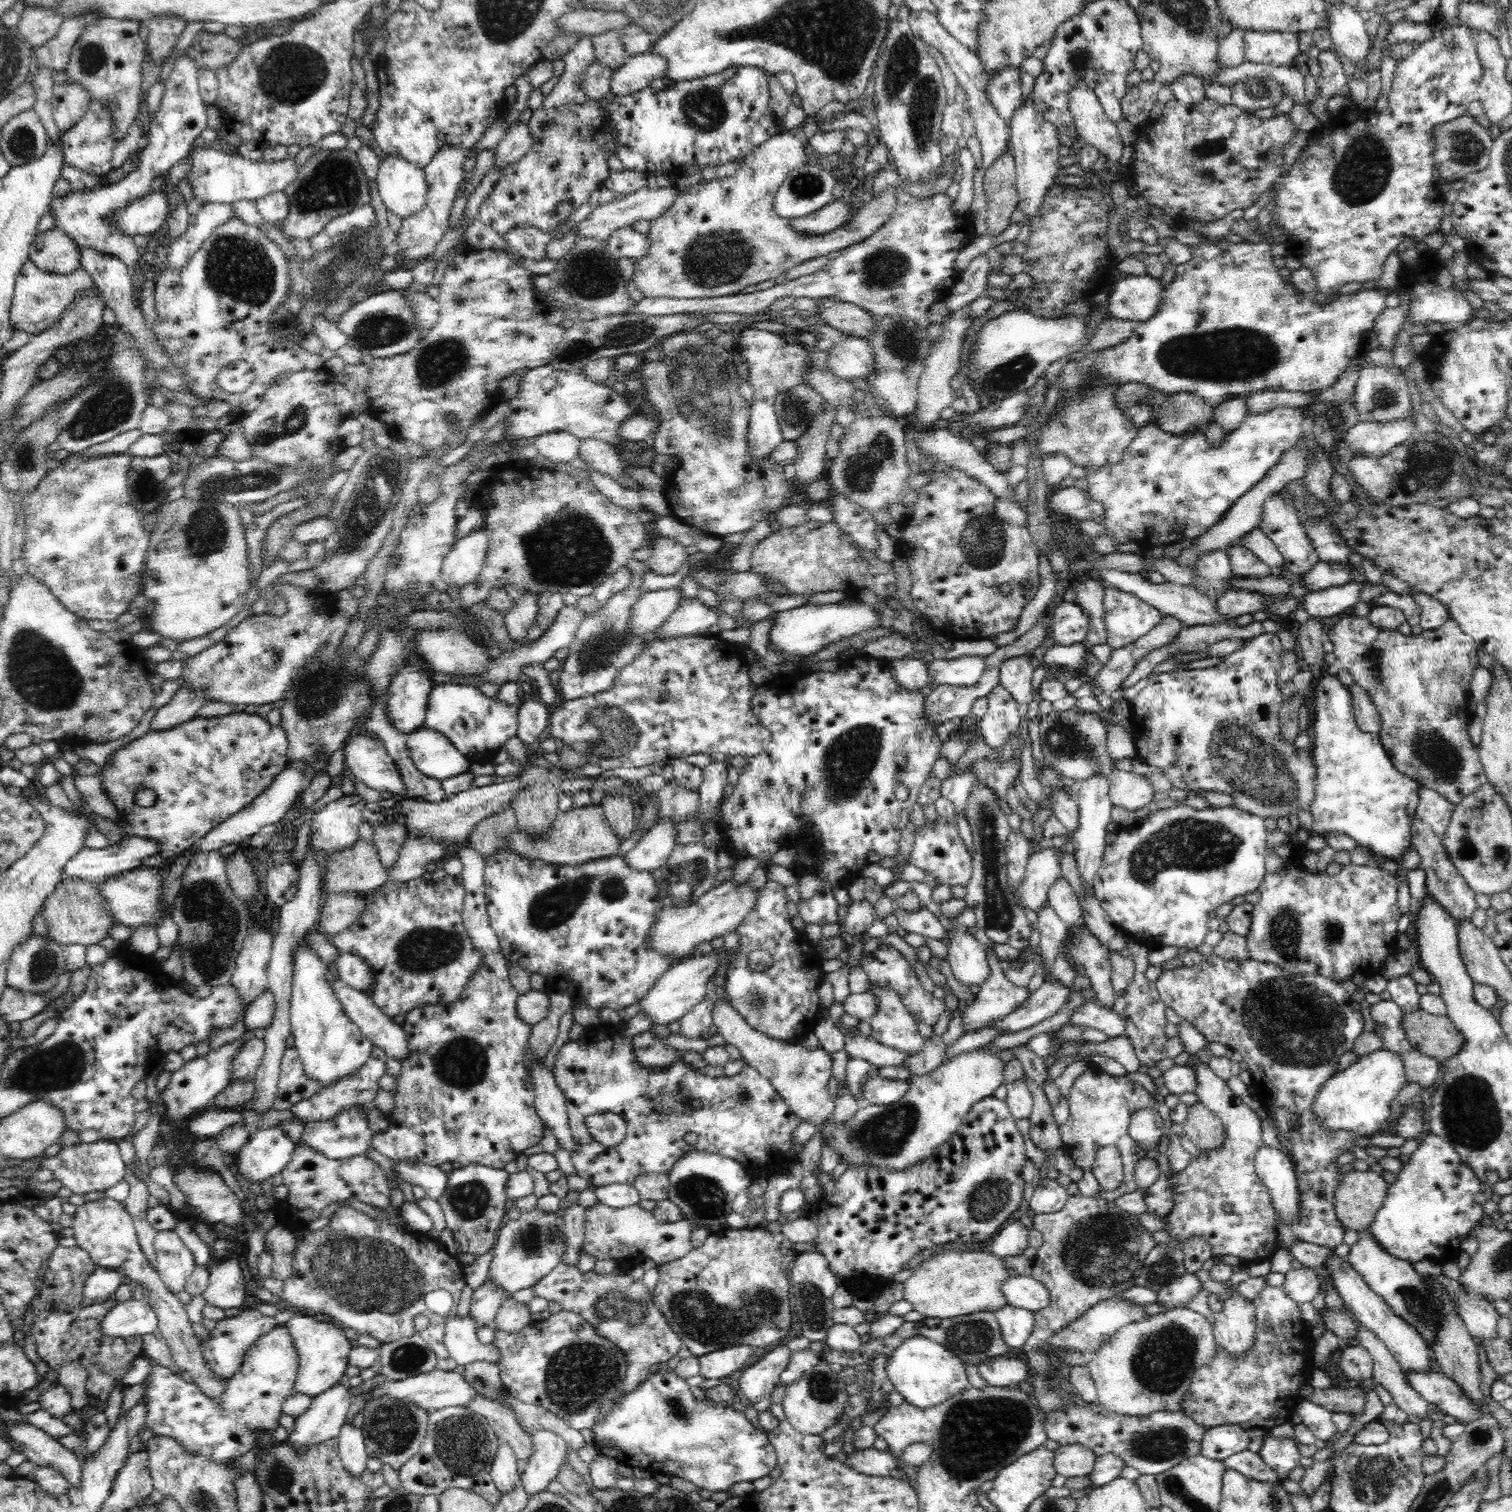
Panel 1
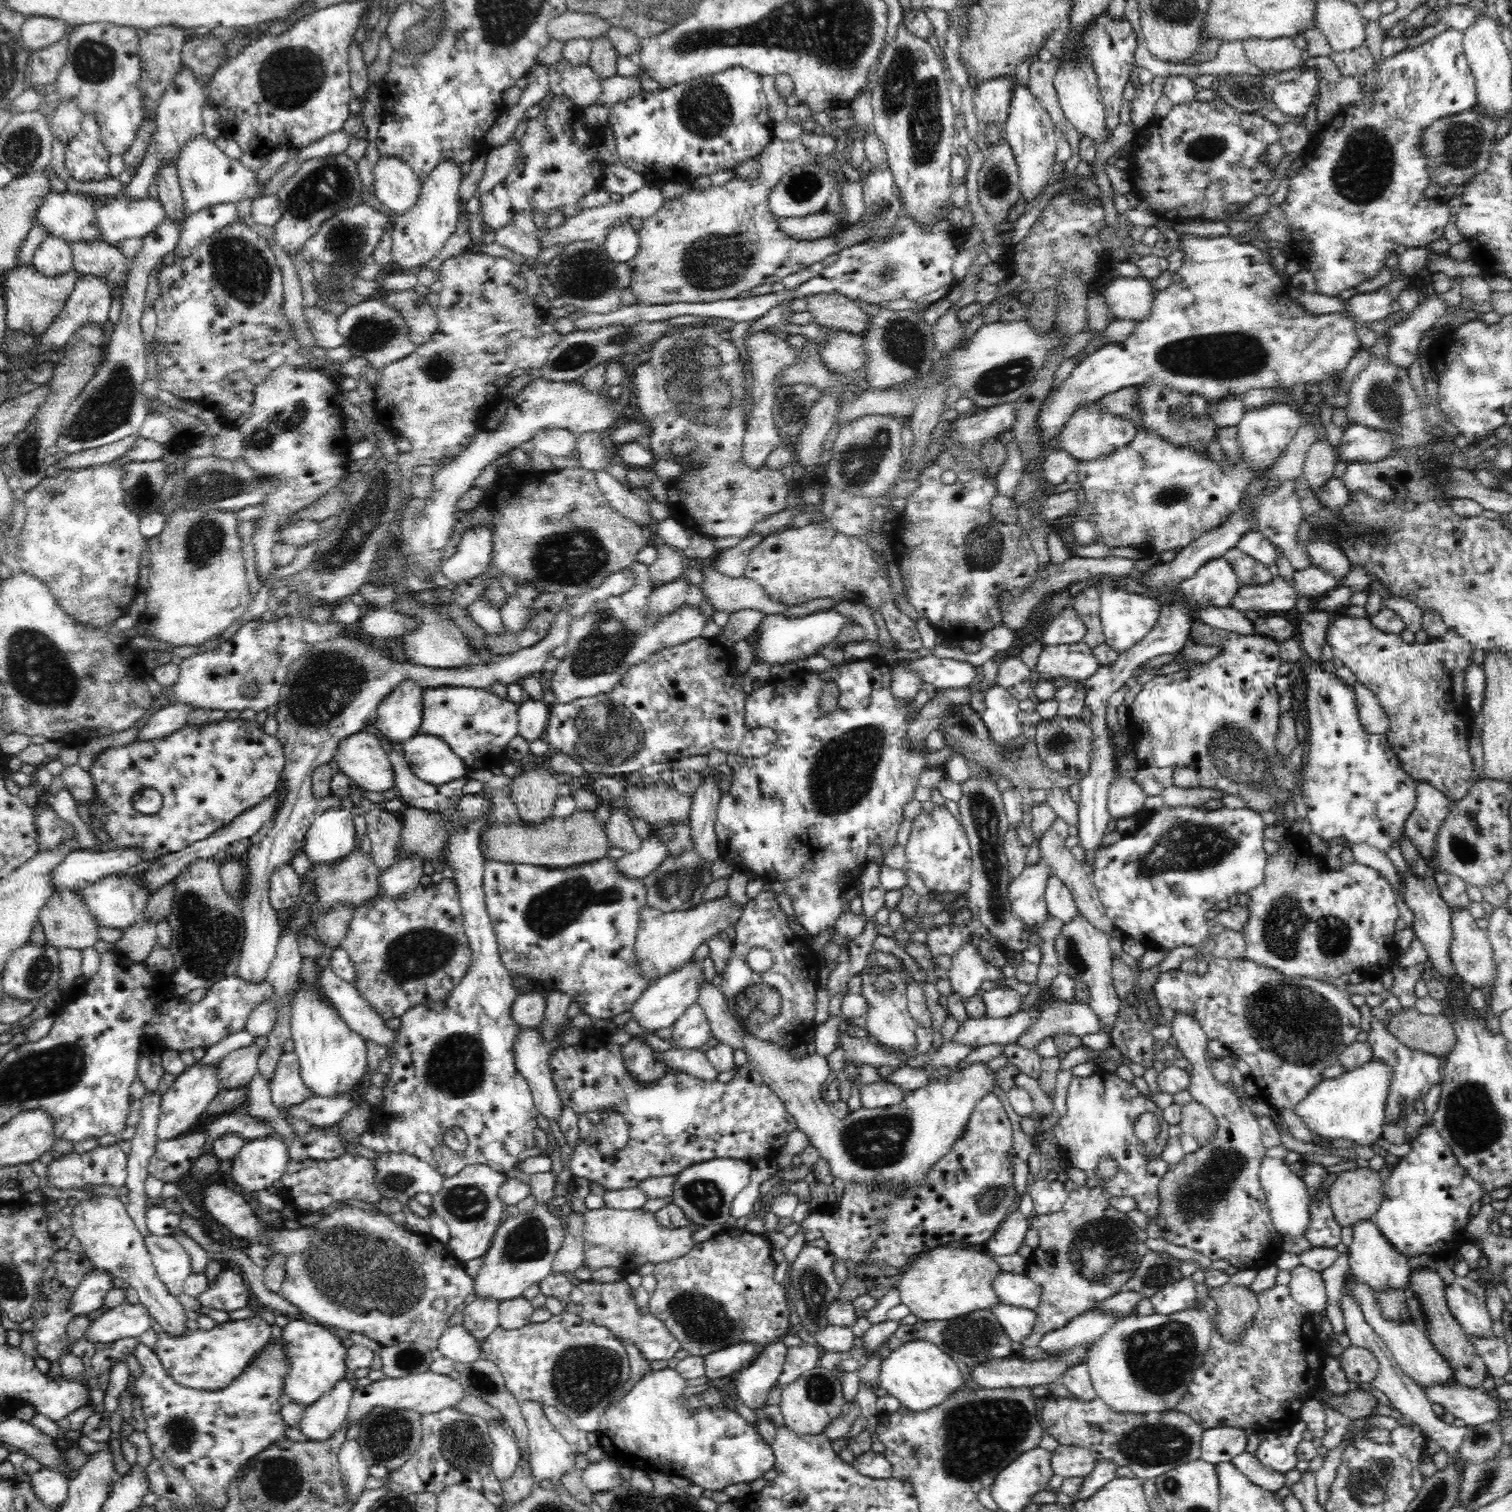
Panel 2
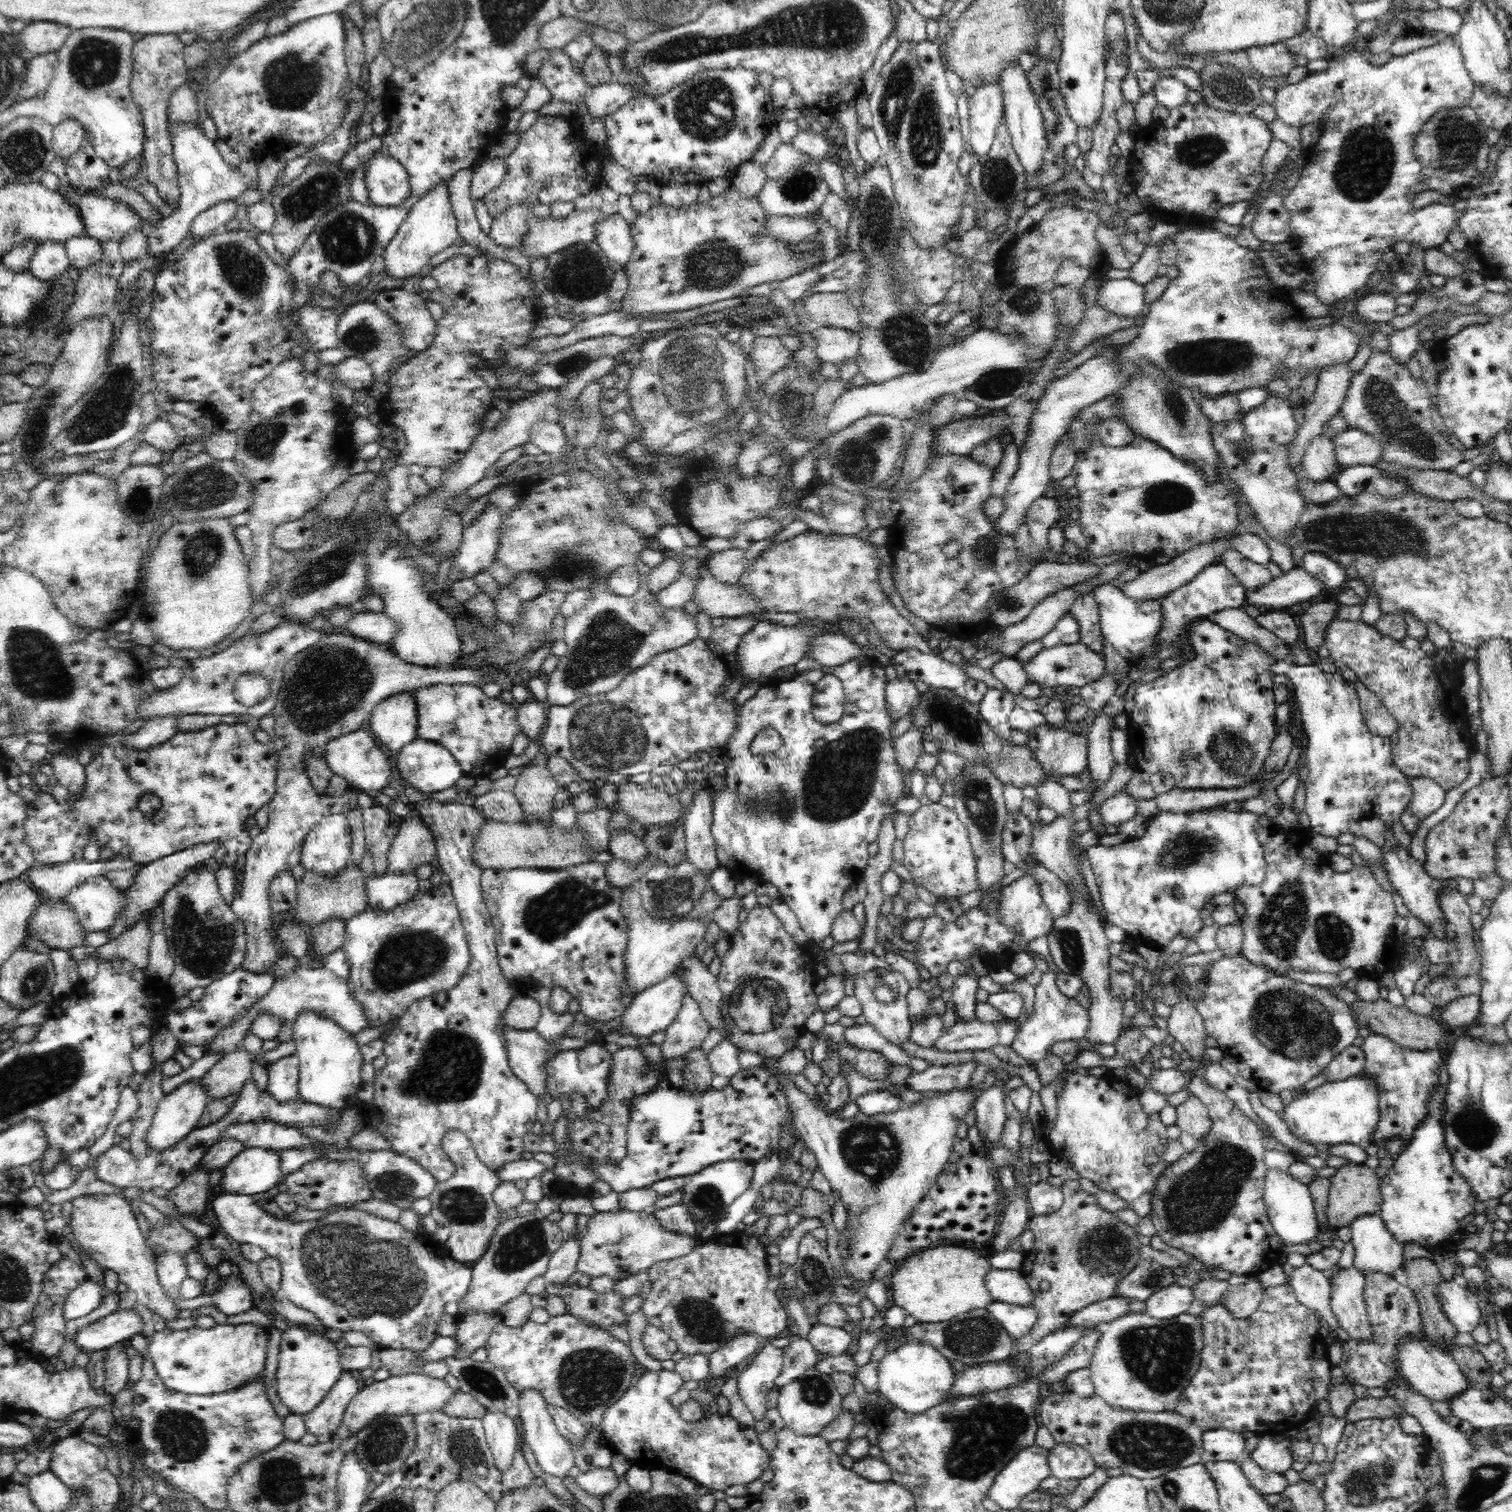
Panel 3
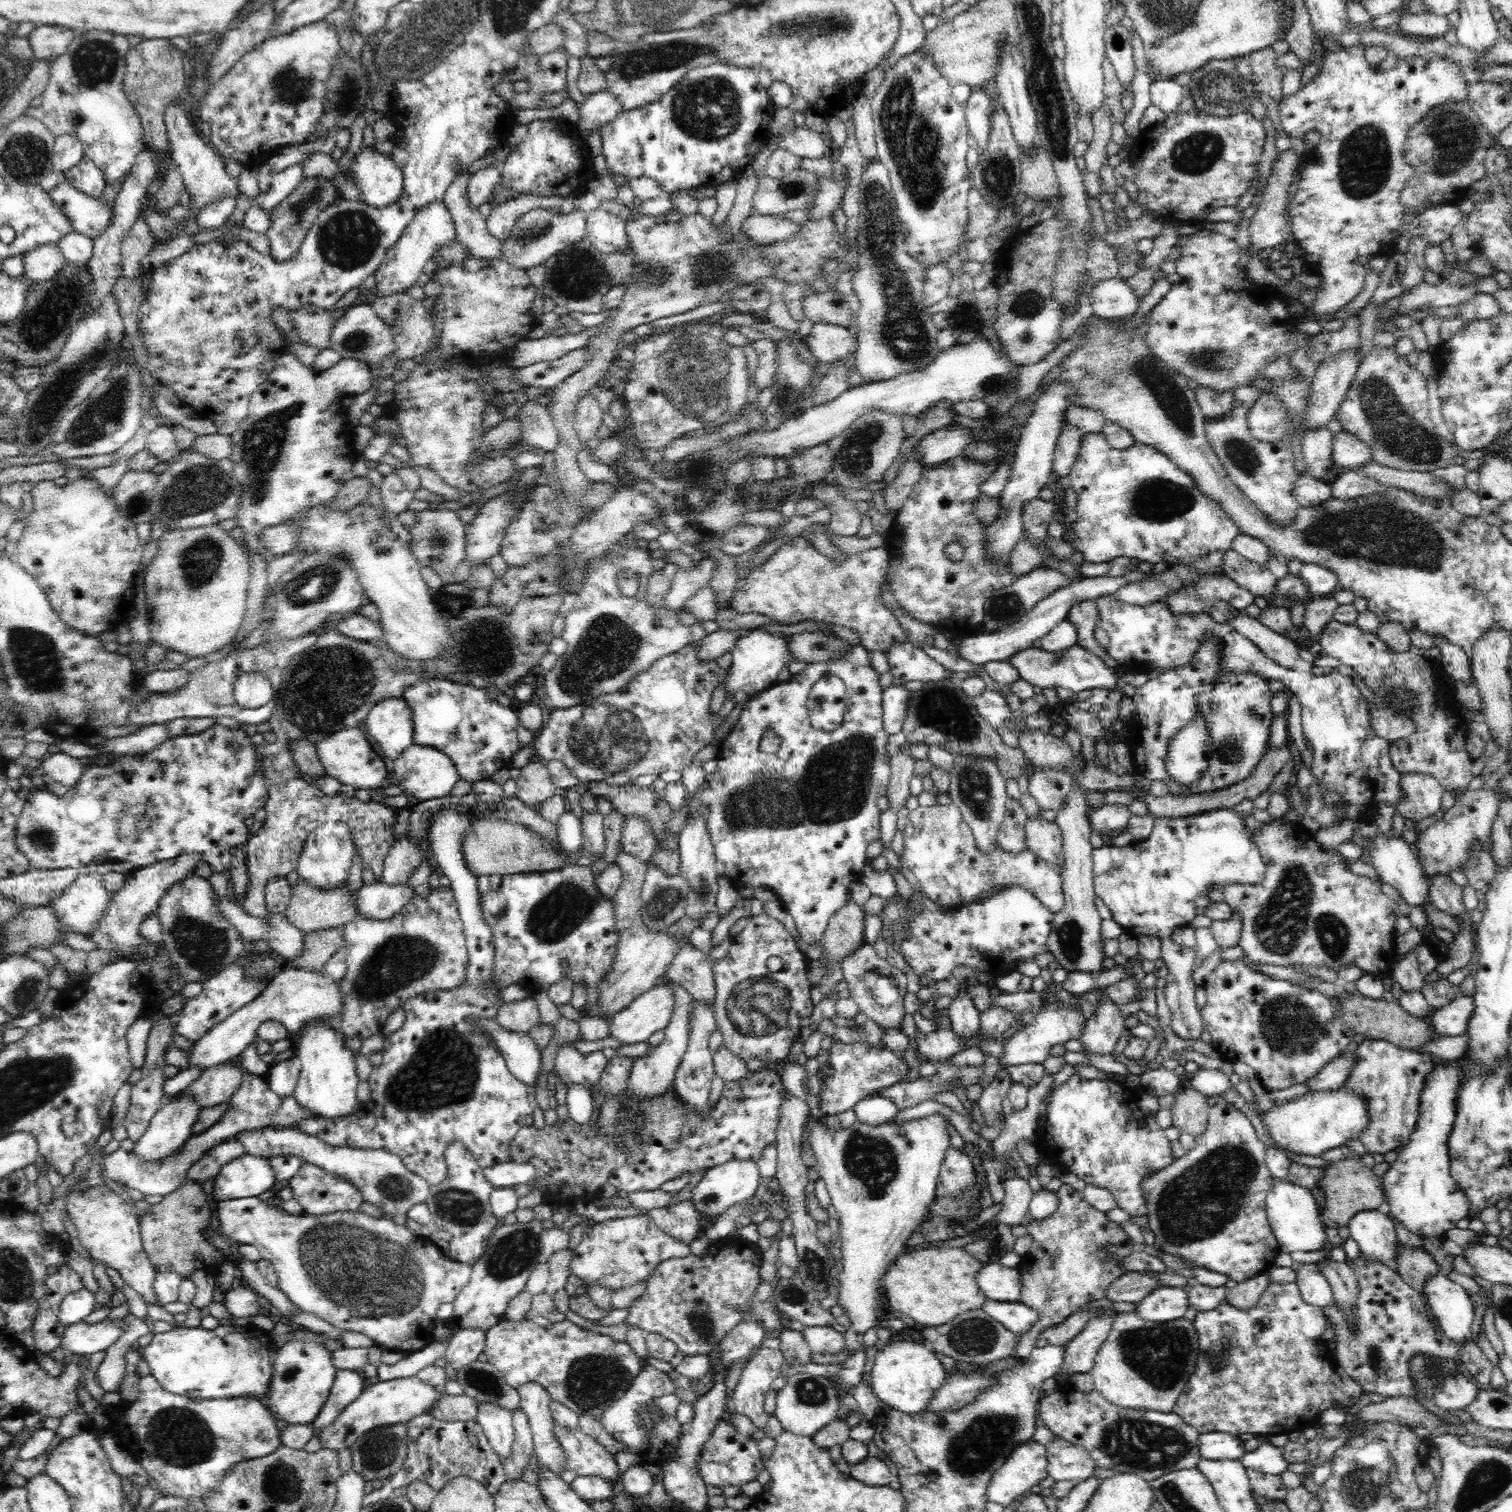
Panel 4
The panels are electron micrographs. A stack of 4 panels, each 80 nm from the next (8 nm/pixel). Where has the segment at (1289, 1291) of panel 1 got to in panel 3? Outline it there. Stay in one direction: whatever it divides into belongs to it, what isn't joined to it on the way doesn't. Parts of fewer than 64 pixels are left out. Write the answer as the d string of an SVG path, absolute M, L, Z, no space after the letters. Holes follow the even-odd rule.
M1306 1263L1295 1268L1290 1278L1289 1285L1293 1288L1298 1302L1317 1312L1321 1320L1338 1333L1340 1339L1348 1336L1331 1309L1331 1284L1323 1271L1316 1270Z

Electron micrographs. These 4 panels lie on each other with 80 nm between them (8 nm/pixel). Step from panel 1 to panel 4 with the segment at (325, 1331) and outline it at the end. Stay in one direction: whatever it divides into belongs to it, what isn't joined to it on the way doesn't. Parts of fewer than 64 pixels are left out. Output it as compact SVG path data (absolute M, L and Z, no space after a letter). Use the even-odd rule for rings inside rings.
M290 1339L289 1341L286 1341L282 1346L280 1346L279 1349L275 1350L274 1360L272 1363L273 1375L271 1376L271 1382L268 1388L271 1393L269 1394L269 1401L266 1401L267 1406L269 1407L269 1412L275 1418L286 1421L286 1423L288 1423L288 1426L290 1426L290 1424L304 1424L305 1426L311 1426L312 1422L316 1420L318 1412L320 1412L320 1409L322 1409L322 1406L324 1406L324 1402L326 1402L326 1399L329 1397L331 1386L333 1385L334 1379L336 1378L337 1368L336 1365L332 1363L332 1351L328 1350L328 1348L322 1345L322 1343L310 1342L302 1339Z

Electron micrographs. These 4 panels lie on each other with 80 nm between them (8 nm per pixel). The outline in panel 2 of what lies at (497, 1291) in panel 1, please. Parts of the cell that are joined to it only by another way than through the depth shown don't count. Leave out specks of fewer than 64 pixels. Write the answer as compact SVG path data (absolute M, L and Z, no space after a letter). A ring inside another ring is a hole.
M476 1297L463 1310L462 1325L466 1331L470 1331L470 1335L478 1341L478 1344L498 1328L500 1303L496 1299Z

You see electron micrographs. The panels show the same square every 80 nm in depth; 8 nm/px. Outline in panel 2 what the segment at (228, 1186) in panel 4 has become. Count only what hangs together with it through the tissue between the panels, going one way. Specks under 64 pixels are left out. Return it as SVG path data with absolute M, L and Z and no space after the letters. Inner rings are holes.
M278 1135L247 1142L232 1159L231 1188L240 1192L267 1189L284 1174L290 1162L288 1143Z

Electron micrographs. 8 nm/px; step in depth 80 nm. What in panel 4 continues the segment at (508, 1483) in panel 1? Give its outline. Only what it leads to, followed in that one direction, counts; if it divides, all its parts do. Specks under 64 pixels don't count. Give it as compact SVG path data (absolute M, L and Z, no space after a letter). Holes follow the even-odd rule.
M477 1402L478 1415L475 1421L481 1426L490 1447L502 1464L512 1454L515 1440L513 1413L490 1402Z

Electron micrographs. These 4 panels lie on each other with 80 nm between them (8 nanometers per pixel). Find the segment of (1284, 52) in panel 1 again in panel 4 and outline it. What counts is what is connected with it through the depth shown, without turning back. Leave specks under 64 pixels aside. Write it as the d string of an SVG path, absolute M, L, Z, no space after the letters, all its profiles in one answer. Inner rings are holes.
M1271 46L1263 50L1256 50L1249 55L1250 65L1255 74L1255 83L1252 83L1254 91L1258 94L1266 93L1272 96L1276 101L1282 100L1282 70L1276 67L1278 54L1274 52Z

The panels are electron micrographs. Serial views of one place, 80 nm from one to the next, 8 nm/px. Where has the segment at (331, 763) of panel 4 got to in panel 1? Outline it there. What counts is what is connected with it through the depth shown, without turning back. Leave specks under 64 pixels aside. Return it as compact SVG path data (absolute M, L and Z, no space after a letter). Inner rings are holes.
M354 736L345 743L344 768L353 778L378 792L392 792L403 798L404 781L384 743L370 736Z

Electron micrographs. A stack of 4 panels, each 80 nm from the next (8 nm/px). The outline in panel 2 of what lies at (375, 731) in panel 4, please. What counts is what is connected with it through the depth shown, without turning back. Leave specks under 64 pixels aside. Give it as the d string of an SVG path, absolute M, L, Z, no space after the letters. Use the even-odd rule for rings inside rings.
M406 679L379 704L374 724L390 742L403 744L419 734L424 690L414 680Z

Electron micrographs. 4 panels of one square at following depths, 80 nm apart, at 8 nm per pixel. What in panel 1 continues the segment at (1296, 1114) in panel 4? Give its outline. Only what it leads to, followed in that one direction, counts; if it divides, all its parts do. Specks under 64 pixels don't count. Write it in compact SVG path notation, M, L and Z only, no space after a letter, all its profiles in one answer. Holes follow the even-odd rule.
M1380 1049L1361 1057L1320 1086L1312 1106L1308 1109L1328 1130L1358 1133L1362 1138L1371 1138L1376 1132L1380 1132L1382 1124L1390 1118L1392 1100L1407 1084L1407 1075L1400 1053Z

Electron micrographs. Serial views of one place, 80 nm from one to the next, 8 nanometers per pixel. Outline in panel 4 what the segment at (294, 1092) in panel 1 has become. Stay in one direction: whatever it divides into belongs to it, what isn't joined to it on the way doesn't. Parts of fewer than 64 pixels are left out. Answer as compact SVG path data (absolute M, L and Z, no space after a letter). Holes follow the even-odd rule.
M298 1056L278 1062L274 1068L269 1068L266 1076L266 1082L280 1098L294 1096L294 1090L297 1086L301 1072L301 1061Z

